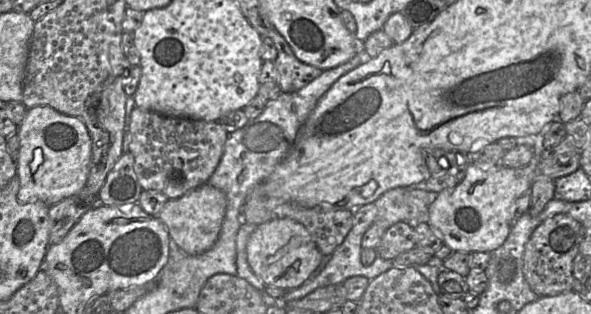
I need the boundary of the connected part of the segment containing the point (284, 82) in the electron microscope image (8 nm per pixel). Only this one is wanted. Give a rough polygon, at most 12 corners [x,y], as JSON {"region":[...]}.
{"region":[[275,28],[281,92],[297,91],[324,71],[297,59]]}

